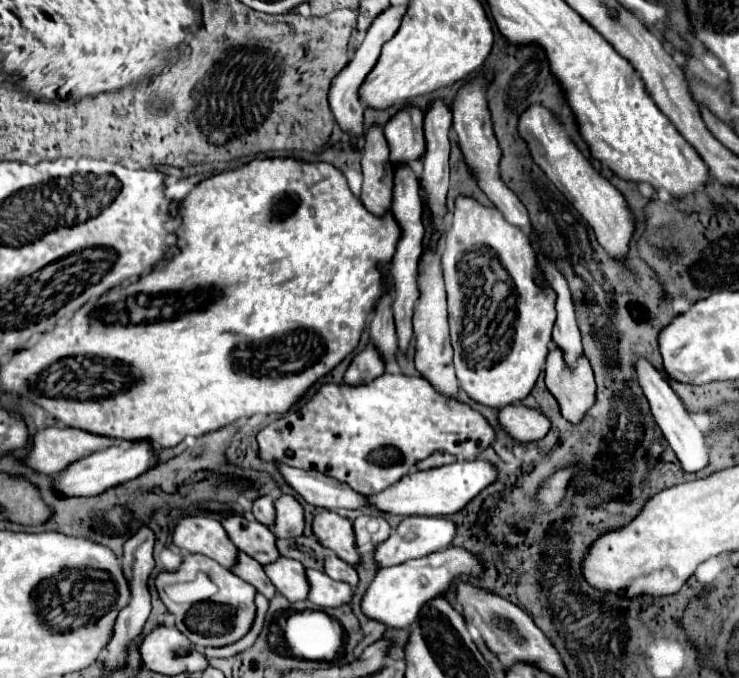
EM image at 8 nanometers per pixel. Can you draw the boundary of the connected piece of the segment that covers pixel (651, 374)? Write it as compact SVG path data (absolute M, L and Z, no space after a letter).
M637 360L637 380L643 388L645 398L649 400L651 412L655 416L655 422L659 424L659 428L663 430L667 442L671 444L671 448L675 450L679 462L683 464L683 468L687 472L697 472L707 464L707 446L705 446L705 438L703 432L695 426L695 422L691 420L691 414L685 410L683 402L679 400L679 396L671 390L671 386L663 380L663 376L651 366L651 362L647 360Z

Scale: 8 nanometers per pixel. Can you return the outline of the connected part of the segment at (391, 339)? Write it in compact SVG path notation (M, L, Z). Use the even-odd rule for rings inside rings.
M391 294L383 296L375 306L375 316L369 324L371 344L381 354L383 362L397 364L397 336L395 336L395 324L393 324L393 310L391 310Z

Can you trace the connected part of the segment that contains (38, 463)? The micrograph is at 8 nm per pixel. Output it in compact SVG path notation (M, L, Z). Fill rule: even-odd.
M51 426L35 434L27 464L41 474L61 474L67 464L77 462L101 448L109 448L115 442L117 440L113 438L89 434L79 428Z

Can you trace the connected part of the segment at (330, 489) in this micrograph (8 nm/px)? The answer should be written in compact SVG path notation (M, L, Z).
M279 464L281 474L285 480L313 506L327 508L327 510L369 510L371 504L363 494L353 492L347 484L333 480L321 472L309 472Z

